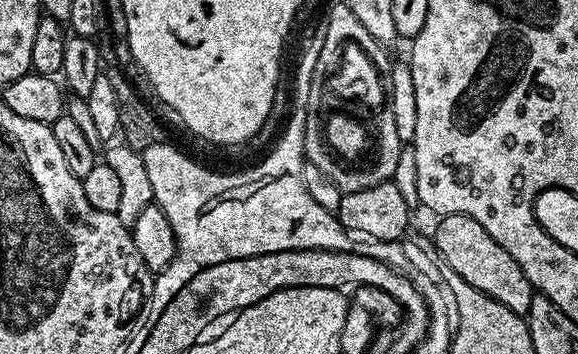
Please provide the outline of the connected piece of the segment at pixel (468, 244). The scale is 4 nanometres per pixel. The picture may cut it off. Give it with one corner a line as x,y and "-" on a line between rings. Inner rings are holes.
448,213
440,216
438,221
435,245
443,256
442,264
461,275
465,283
469,283
485,296
500,301
517,314
526,315
531,306
533,290
513,255
509,255
509,251
505,251
505,247
501,247
501,243
497,243
497,239
493,239
493,235
489,235
489,231
485,231
485,227
481,227
481,223
477,223
477,219
469,215

